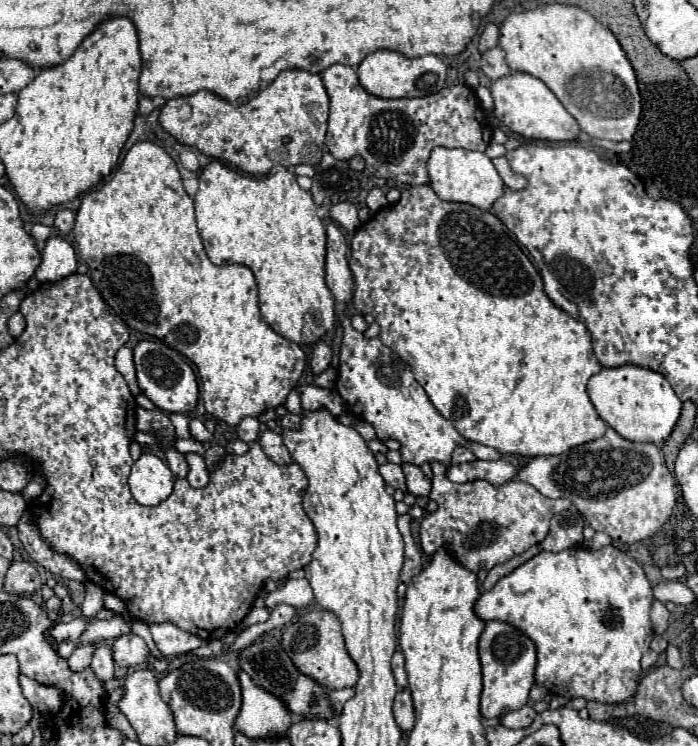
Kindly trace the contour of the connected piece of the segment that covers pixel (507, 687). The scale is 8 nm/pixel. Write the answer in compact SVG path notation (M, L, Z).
M488 621L478 643L484 691L480 701L480 711L484 717L502 717L528 703L530 687L534 685L536 669L536 645L528 635L504 621Z

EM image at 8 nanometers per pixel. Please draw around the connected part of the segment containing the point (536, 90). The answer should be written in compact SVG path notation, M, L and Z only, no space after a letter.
M512 73L506 79L492 81L492 97L494 97L494 115L514 133L538 139L538 141L578 141L580 127L576 119L564 109L564 105L558 101L558 97L536 77L528 73Z

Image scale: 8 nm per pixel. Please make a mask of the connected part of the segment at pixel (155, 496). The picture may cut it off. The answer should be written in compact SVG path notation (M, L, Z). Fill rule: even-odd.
M140 455L140 459L132 465L130 491L140 505L154 507L162 503L172 493L172 485L174 477L170 469L156 455Z

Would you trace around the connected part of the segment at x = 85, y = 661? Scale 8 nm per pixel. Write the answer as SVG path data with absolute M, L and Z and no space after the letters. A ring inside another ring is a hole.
M86 645L86 647L76 647L76 651L70 655L68 659L68 665L70 669L74 671L82 671L84 667L90 665L90 659L92 659L92 653L94 653L94 645Z

